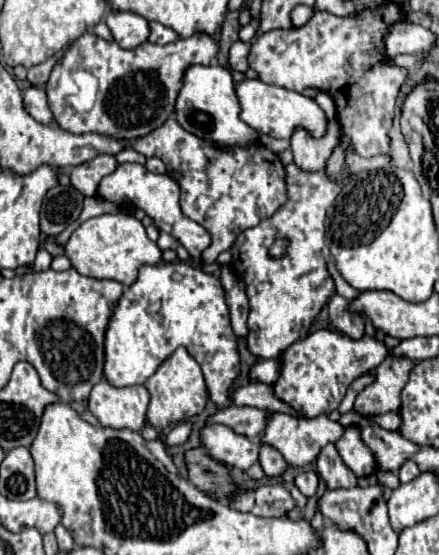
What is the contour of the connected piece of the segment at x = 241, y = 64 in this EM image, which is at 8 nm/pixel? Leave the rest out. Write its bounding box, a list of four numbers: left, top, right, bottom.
[229,40,251,72]

